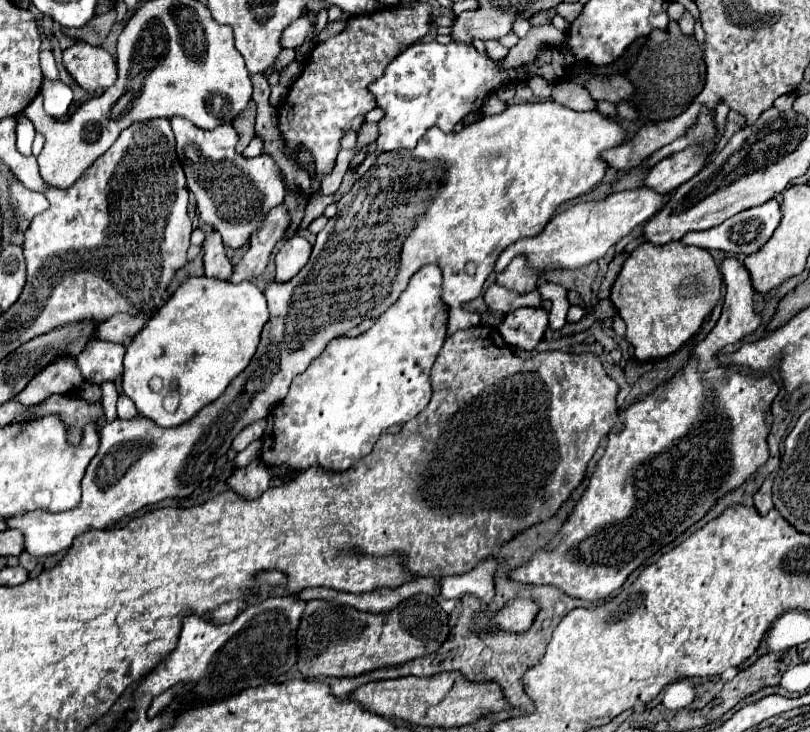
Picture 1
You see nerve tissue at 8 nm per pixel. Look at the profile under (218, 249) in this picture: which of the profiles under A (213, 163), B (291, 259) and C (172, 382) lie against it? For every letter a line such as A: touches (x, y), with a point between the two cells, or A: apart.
A: touches (220, 237)
B: apart
C: touches (215, 278)

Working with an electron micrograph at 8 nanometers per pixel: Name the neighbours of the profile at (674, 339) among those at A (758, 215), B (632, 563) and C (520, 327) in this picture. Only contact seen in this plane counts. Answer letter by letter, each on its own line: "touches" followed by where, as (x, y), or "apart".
A: touches (693, 245)
B: touches (722, 278)
C: apart

